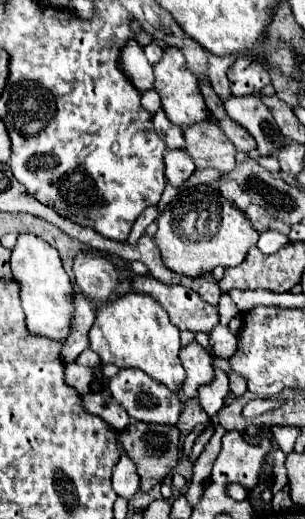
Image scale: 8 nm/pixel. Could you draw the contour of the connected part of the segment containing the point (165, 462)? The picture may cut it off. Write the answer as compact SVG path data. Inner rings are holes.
M130 424L120 432L120 444L128 452L128 456L138 464L140 474L140 490L150 490L154 484L162 482L166 474L176 466L180 454L178 454L178 436L180 432L176 426L156 426L156 424Z

